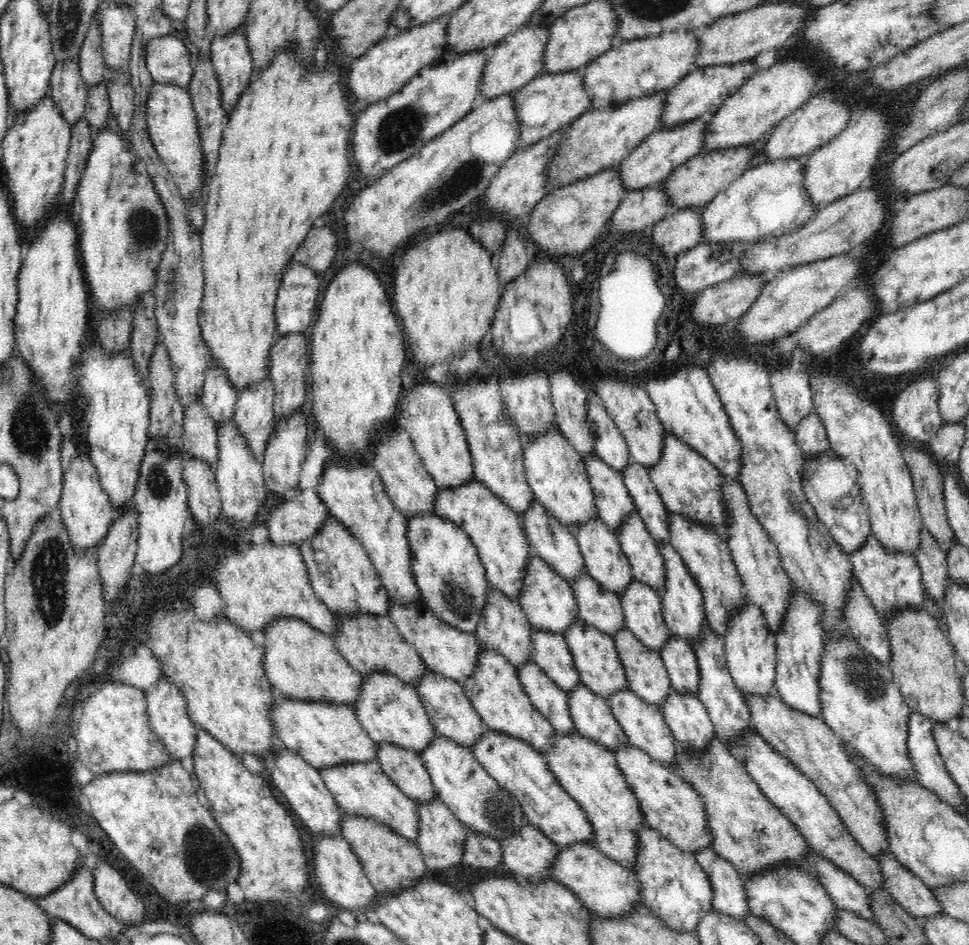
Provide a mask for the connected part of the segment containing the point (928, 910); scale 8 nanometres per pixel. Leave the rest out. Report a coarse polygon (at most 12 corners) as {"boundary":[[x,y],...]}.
{"boundary":[[890,851],[876,855],[886,890],[915,919],[944,914],[930,887]]}

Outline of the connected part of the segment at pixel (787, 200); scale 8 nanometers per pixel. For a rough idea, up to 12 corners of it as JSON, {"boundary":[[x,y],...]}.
{"boundary":[[806,159],[767,160],[700,212],[703,238],[764,242],[816,213]]}

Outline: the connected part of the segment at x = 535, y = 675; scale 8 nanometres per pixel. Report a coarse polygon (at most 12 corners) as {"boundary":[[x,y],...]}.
{"boundary":[[534,661],[516,666],[532,705],[555,732],[577,734],[568,693]]}

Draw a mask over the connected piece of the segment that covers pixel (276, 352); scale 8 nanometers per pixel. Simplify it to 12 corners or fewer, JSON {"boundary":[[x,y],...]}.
{"boundary":[[304,333],[270,348],[275,418],[306,402],[311,356]]}

